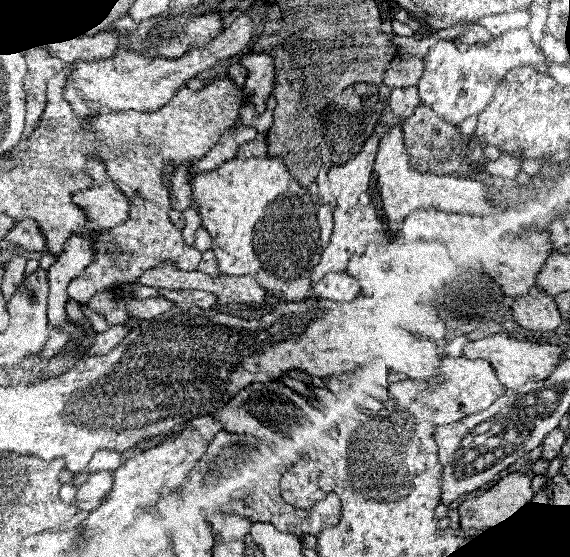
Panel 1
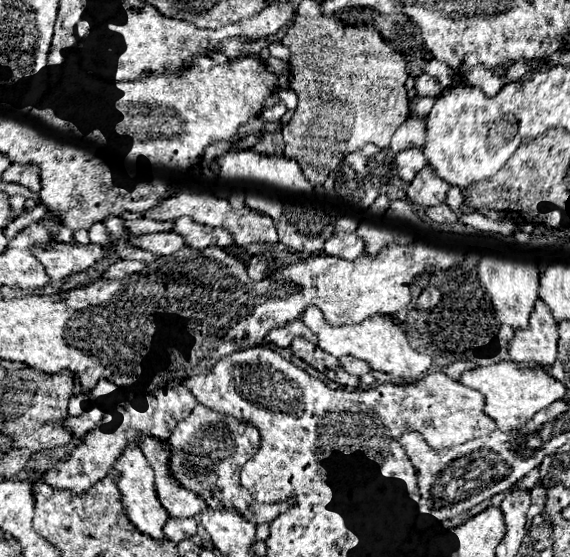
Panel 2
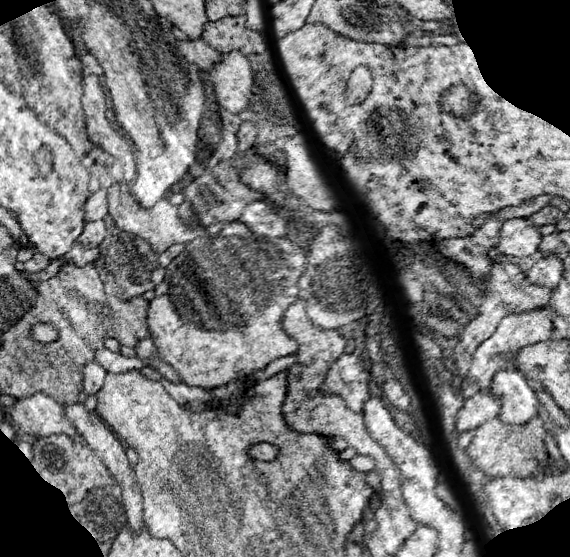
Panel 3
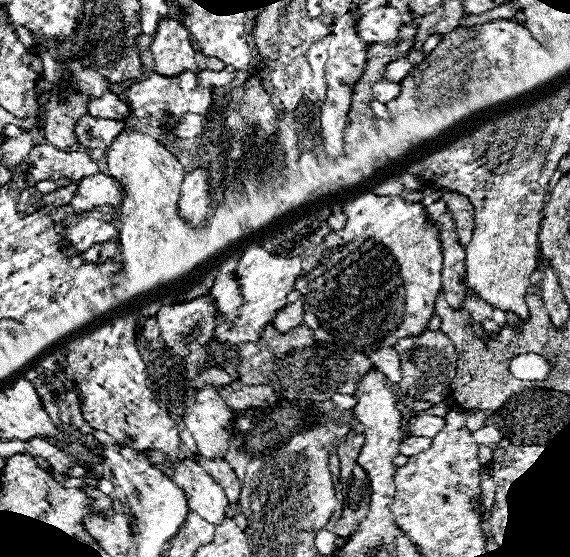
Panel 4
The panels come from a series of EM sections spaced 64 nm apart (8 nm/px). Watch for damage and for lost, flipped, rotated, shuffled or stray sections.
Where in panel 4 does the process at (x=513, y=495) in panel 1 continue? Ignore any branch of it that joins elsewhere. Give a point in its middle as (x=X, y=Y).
(x=12, y=410)

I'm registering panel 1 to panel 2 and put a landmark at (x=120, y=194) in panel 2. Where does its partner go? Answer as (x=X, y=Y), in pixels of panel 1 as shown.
(x=107, y=257)

